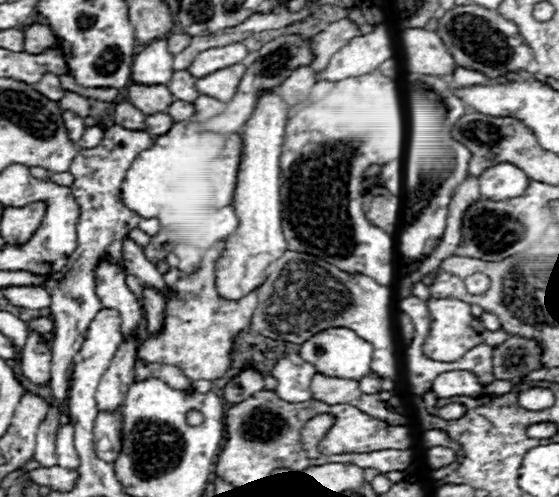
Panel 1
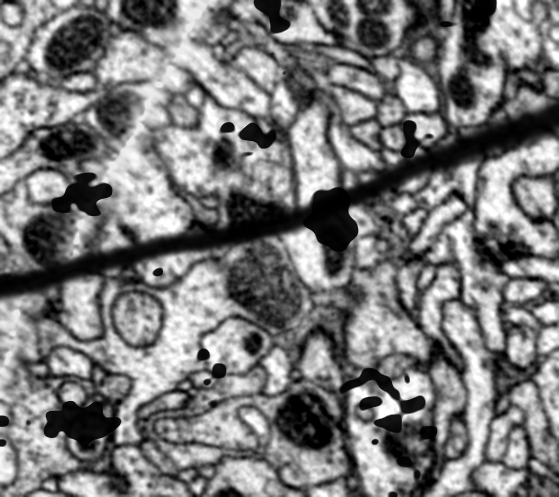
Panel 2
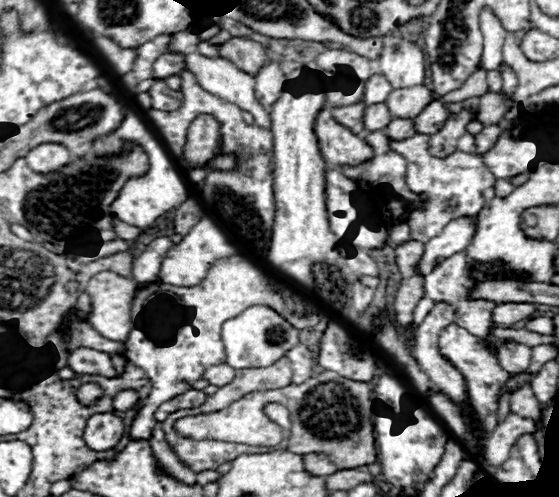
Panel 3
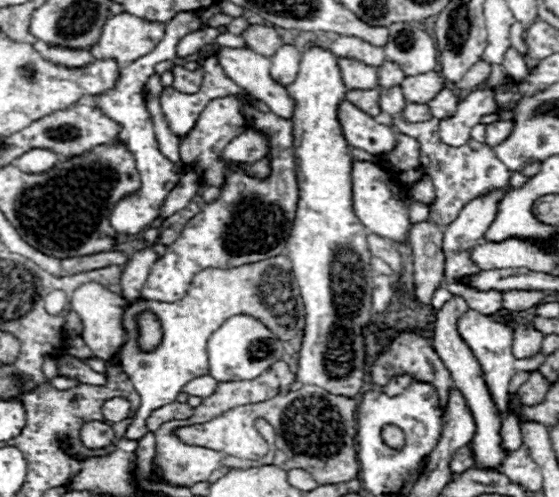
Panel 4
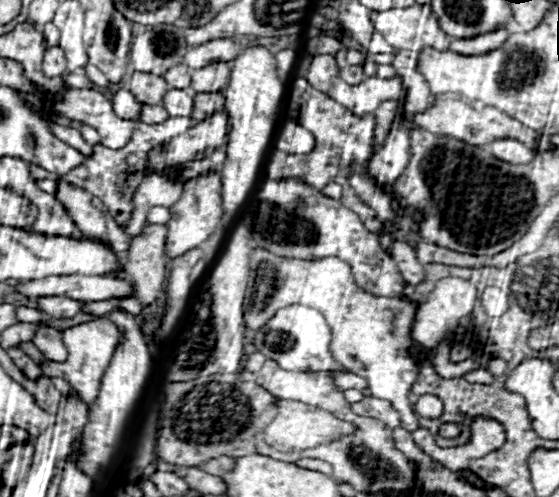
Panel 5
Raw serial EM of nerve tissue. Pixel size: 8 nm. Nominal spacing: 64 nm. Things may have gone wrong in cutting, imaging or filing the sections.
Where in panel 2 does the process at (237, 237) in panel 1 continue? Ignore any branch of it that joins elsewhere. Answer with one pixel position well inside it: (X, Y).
(320, 249)

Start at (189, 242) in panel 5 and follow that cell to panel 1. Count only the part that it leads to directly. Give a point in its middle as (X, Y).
(223, 173)

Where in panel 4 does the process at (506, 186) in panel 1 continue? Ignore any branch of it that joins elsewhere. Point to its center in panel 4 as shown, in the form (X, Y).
(36, 162)

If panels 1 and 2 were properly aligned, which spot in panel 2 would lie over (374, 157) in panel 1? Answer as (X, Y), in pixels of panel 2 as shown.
(205, 195)

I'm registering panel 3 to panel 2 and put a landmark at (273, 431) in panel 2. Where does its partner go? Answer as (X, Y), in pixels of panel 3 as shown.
(297, 423)

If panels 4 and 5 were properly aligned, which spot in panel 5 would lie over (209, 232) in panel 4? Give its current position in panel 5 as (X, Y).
(334, 226)

